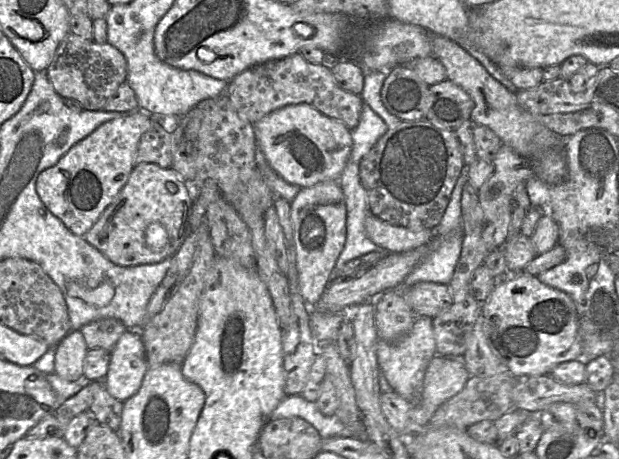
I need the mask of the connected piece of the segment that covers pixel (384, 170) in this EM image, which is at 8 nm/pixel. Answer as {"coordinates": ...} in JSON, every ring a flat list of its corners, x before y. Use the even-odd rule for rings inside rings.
{"coordinates":[[425,119,401,121,387,130,360,163,369,212,395,226,435,230,463,166,462,148,455,130,438,127]]}

